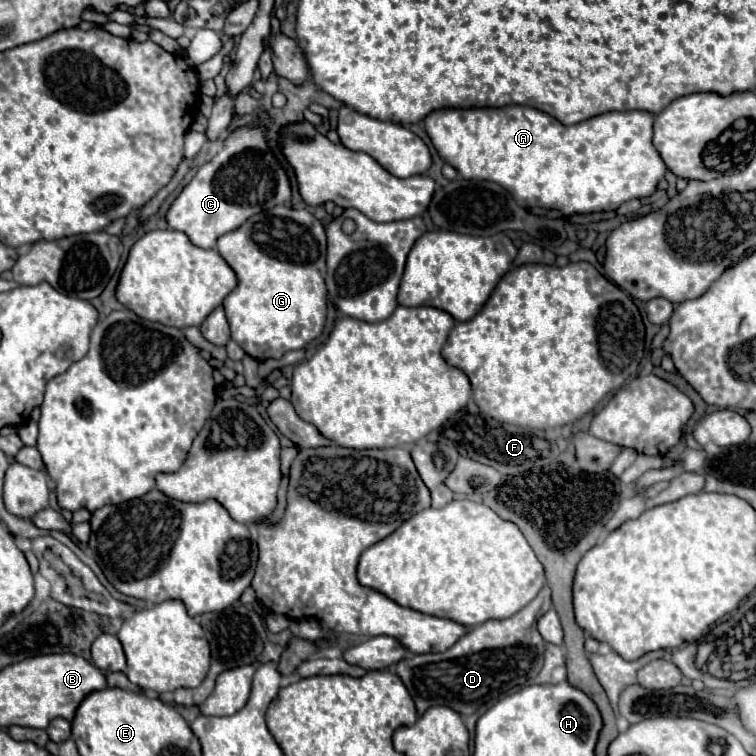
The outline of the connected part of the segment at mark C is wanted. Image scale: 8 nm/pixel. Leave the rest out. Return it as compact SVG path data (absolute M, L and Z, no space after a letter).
M266 109L256 113L252 125L236 127L224 139L222 151L208 163L204 163L194 179L184 187L168 211L168 225L176 231L184 231L192 243L210 249L216 241L256 213L268 211L276 205L286 205L292 199L290 179L280 157L272 153L266 141L266 129L272 125L272 117Z

